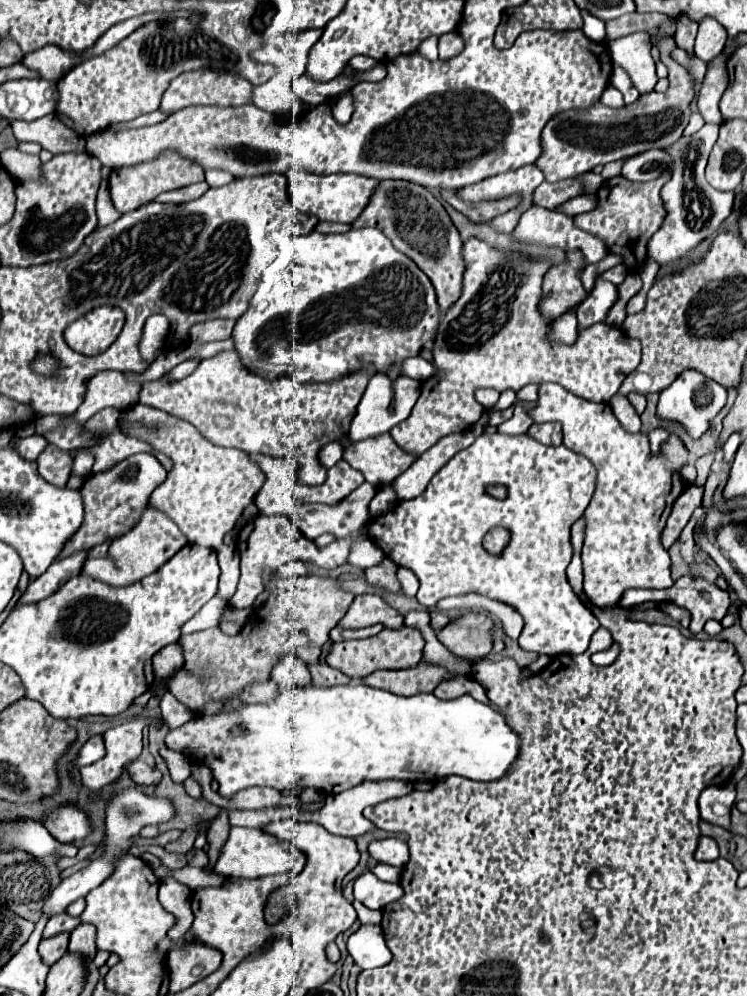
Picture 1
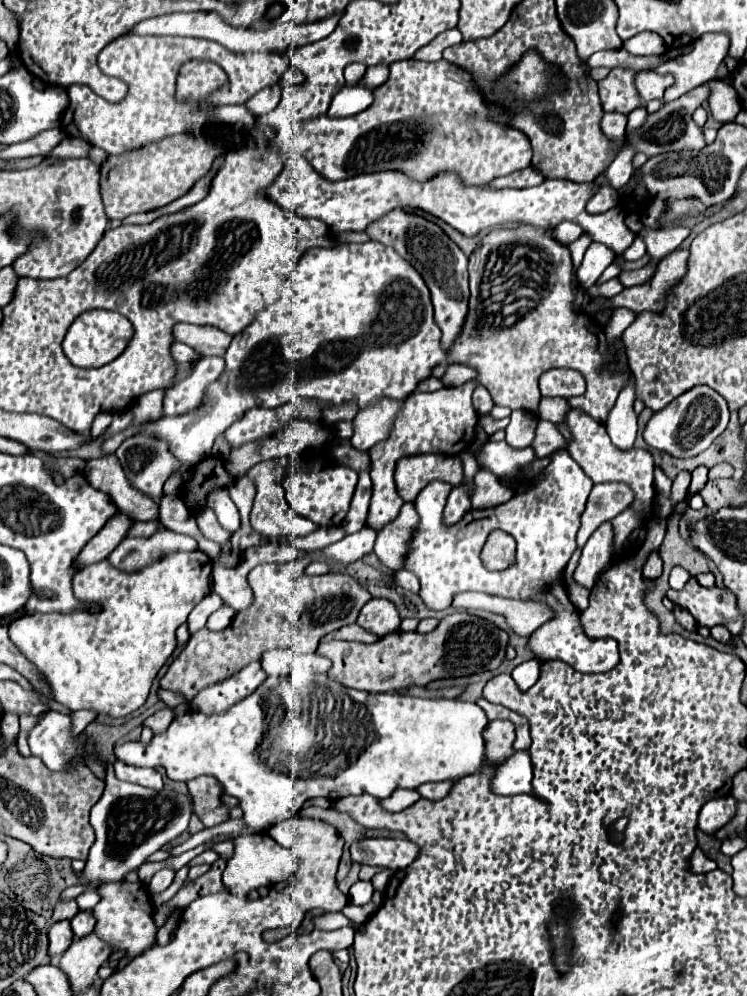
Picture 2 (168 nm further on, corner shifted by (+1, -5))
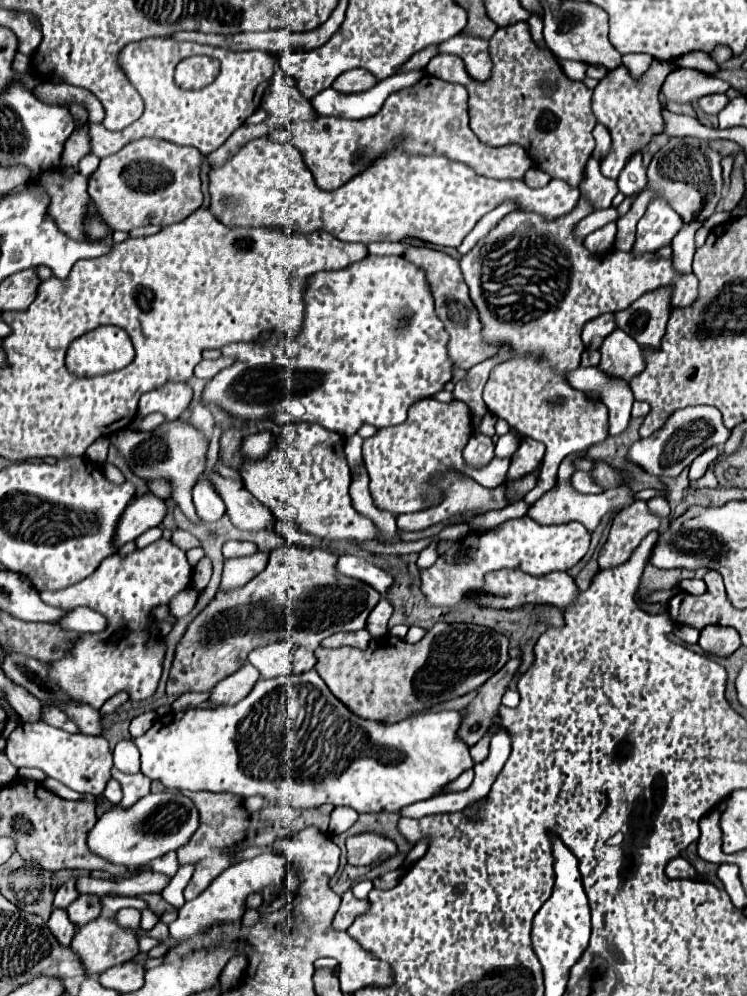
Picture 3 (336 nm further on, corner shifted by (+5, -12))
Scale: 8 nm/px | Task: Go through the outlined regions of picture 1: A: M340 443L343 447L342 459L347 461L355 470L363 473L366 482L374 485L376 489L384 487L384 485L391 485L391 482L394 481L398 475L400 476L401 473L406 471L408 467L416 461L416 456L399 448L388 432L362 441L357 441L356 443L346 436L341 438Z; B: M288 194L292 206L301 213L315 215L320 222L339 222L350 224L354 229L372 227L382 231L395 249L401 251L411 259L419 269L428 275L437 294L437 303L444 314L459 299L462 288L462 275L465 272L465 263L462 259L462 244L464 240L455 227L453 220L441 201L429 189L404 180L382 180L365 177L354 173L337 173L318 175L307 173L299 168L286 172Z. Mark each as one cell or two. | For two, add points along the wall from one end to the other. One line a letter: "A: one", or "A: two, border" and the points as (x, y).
A: one
B: two, border (379, 181), (366, 205), (350, 224)

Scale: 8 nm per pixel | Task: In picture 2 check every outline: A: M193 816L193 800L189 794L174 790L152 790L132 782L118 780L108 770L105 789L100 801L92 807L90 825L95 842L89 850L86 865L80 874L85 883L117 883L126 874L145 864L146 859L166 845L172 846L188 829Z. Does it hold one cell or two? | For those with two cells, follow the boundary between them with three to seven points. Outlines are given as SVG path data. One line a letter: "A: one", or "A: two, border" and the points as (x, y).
A: one

